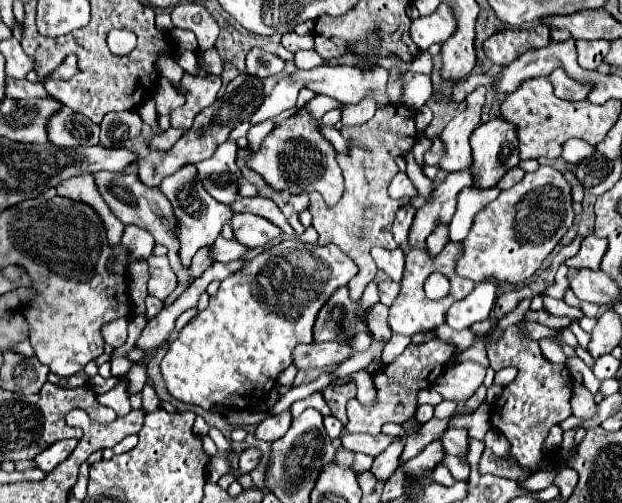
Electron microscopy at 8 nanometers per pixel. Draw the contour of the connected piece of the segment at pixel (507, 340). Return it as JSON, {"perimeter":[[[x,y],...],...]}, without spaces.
{"perimeter":[[[510,325],[508,329],[504,329],[500,339],[490,341],[486,345],[486,351],[488,351],[490,367],[494,369],[508,367],[508,365],[518,367],[516,379],[504,387],[502,395],[490,407],[490,415],[492,415],[490,419],[492,419],[492,425],[508,437],[512,445],[510,453],[518,459],[518,463],[530,469],[532,473],[536,473],[544,457],[542,445],[544,445],[544,439],[548,437],[548,429],[552,425],[562,423],[564,419],[572,415],[572,409],[570,409],[572,377],[568,375],[566,367],[558,367],[556,363],[550,363],[534,341],[524,339],[518,333],[518,325]]]}

